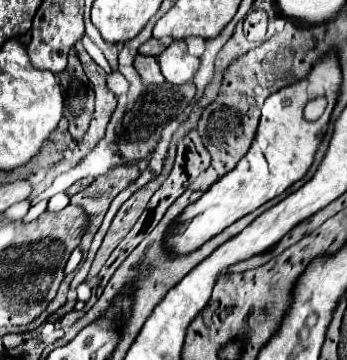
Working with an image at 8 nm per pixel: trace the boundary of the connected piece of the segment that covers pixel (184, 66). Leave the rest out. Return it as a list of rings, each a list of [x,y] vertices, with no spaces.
[[[176,39],[172,41],[158,57],[162,75],[166,77],[166,81],[174,83],[174,85],[182,85],[186,81],[192,81],[194,73],[198,71],[200,59],[188,53],[186,41]]]

